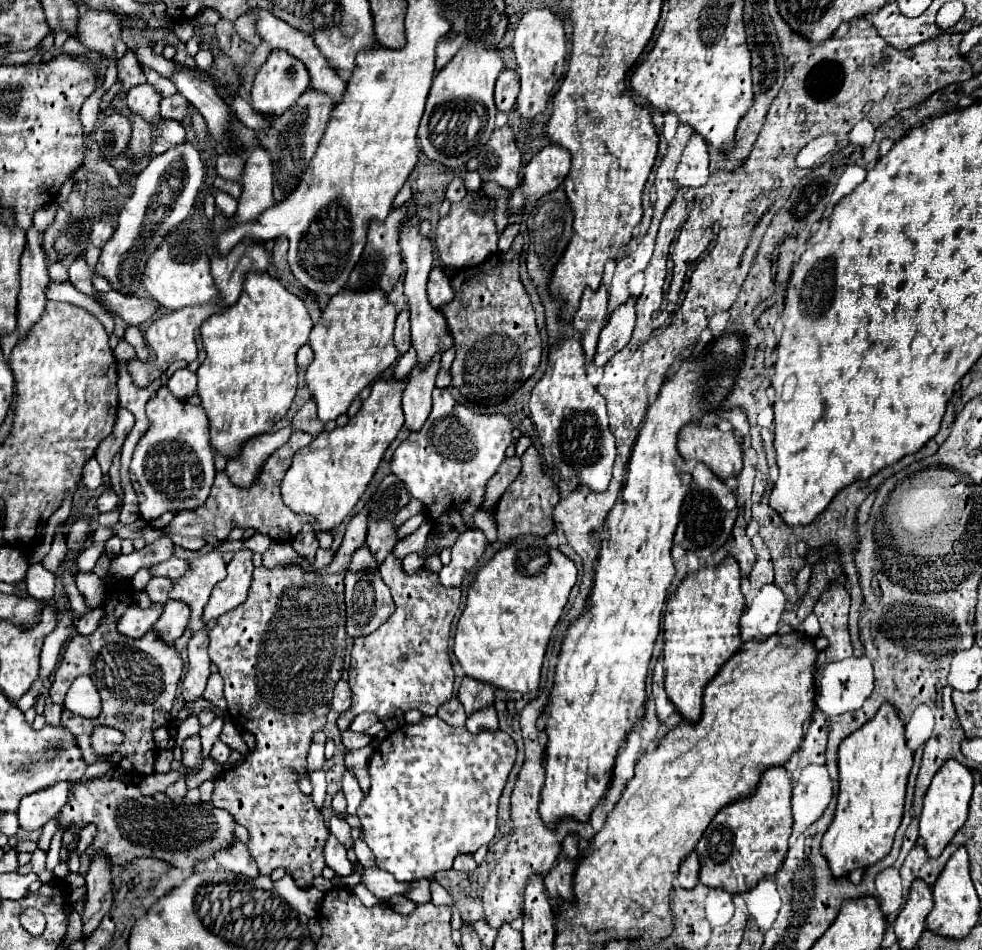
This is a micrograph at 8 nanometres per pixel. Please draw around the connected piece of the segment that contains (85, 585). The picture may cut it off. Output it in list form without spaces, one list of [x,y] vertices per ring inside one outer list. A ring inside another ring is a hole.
[[[77,573],[75,583],[77,583],[77,589],[83,593],[83,597],[91,609],[101,607],[103,599],[105,599],[105,587],[95,573]]]

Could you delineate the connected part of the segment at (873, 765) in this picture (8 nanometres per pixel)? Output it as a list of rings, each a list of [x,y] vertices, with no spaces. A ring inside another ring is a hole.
[[[885,703],[879,713],[839,745],[839,799],[835,819],[823,837],[823,855],[833,877],[867,869],[881,861],[893,845],[903,817],[907,777],[913,753],[905,743],[905,727],[895,709]]]

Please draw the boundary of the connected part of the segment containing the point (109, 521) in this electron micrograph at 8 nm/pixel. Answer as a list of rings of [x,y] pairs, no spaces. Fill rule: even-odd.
[[[115,509],[111,513],[101,513],[99,515],[99,525],[103,525],[103,527],[109,527],[109,529],[115,531],[117,523],[119,523],[119,509]]]

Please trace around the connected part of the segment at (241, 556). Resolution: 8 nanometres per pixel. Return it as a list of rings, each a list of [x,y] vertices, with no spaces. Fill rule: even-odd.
[[[237,551],[233,561],[227,565],[227,579],[215,585],[211,599],[203,609],[205,621],[221,617],[247,599],[253,569],[255,567],[251,563],[251,551]]]

